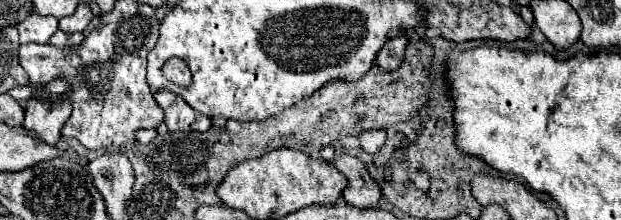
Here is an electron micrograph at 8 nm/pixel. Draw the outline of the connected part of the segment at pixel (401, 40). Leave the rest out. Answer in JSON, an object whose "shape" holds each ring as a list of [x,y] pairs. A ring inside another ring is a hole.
{"shape":[[[398,35],[396,39],[388,39],[386,45],[380,49],[376,65],[380,71],[396,71],[404,59],[404,49],[406,49],[408,37]]]}

